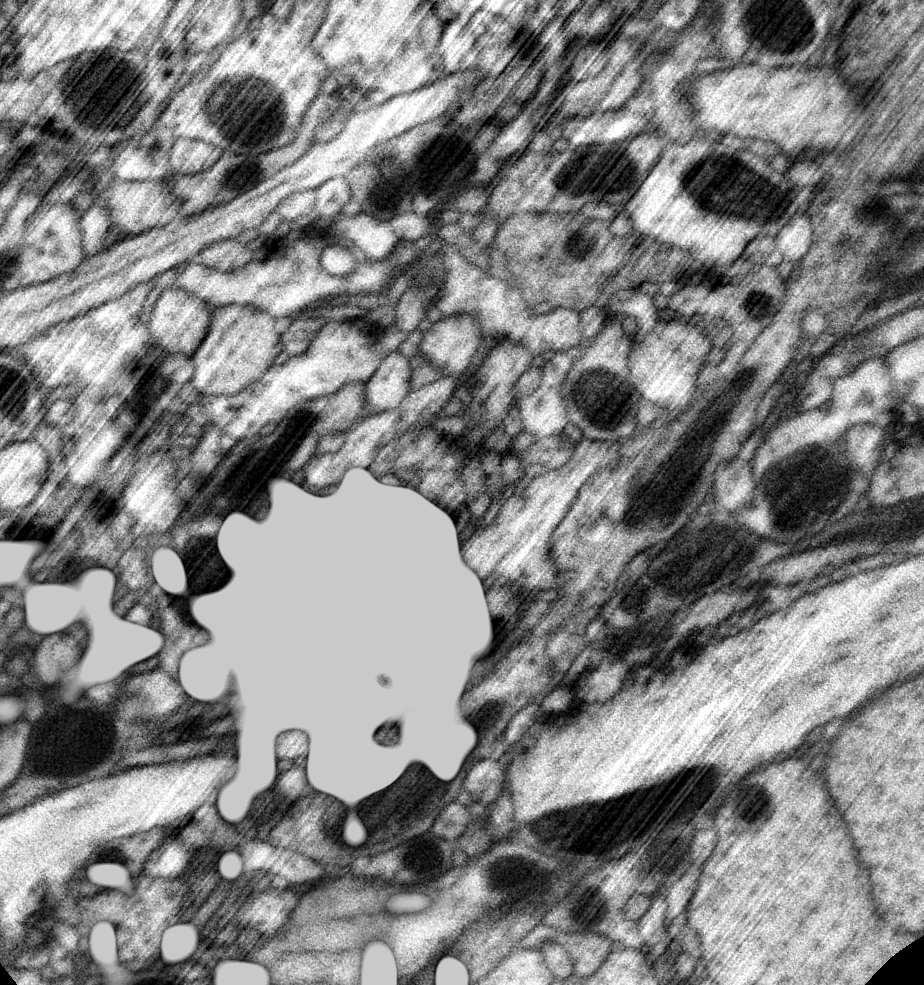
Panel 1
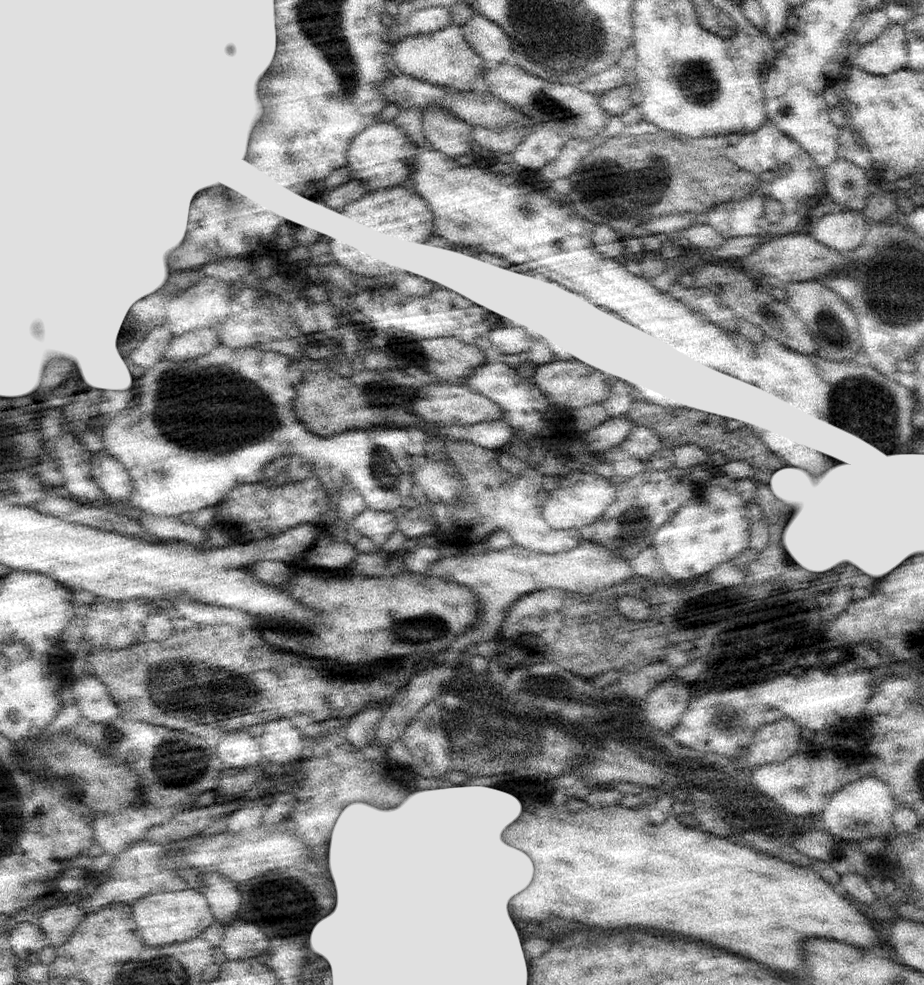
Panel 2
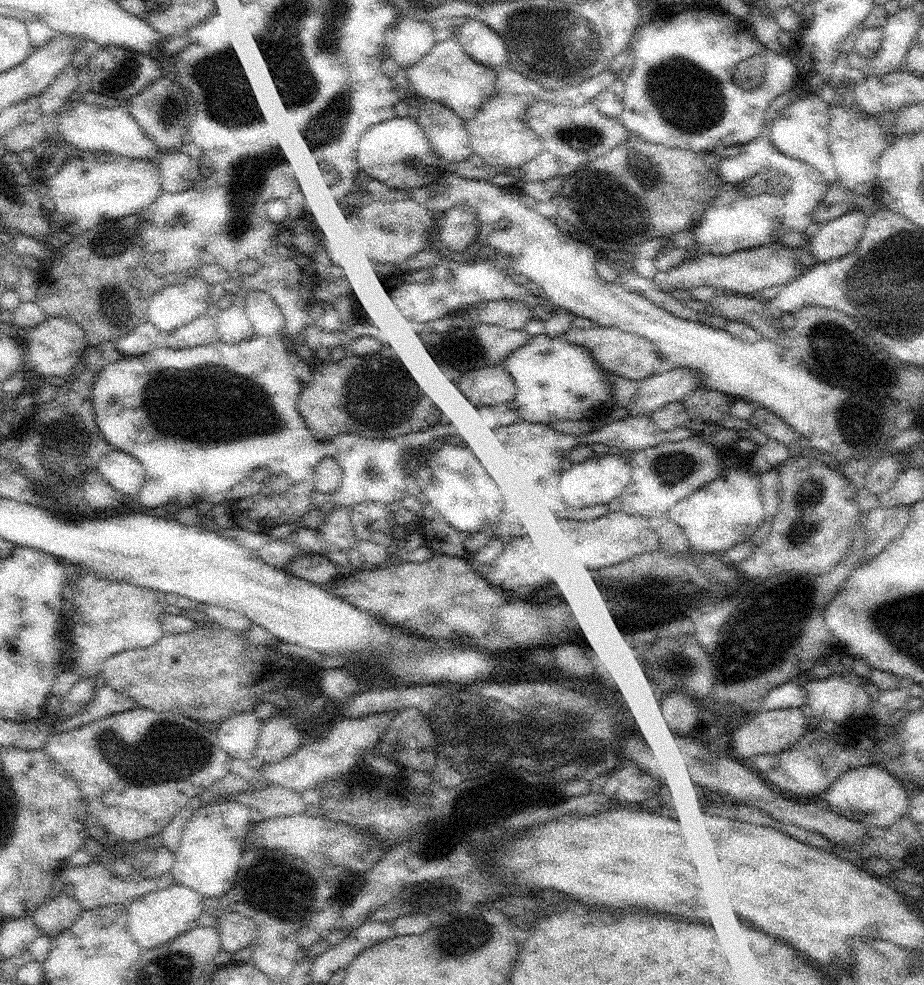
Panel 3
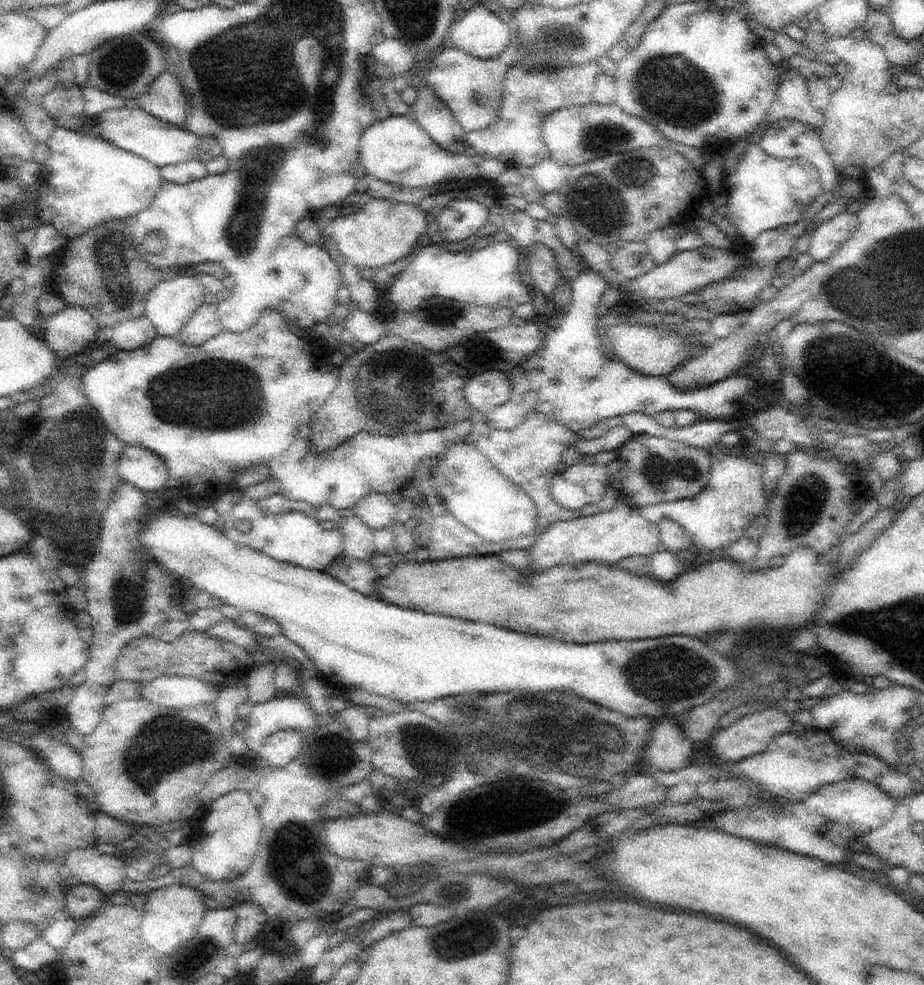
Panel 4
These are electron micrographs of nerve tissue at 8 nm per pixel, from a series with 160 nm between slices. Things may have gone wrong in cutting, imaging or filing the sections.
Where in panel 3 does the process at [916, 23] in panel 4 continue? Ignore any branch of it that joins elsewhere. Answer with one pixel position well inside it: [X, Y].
[902, 30]

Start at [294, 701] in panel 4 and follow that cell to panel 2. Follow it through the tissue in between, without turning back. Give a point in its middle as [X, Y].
[239, 749]

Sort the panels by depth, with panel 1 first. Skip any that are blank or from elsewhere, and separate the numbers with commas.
1, 2, 3, 4

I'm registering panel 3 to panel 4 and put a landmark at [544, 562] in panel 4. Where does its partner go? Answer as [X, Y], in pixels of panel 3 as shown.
[531, 569]

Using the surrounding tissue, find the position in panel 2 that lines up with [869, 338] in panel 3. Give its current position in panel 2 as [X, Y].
[867, 331]

